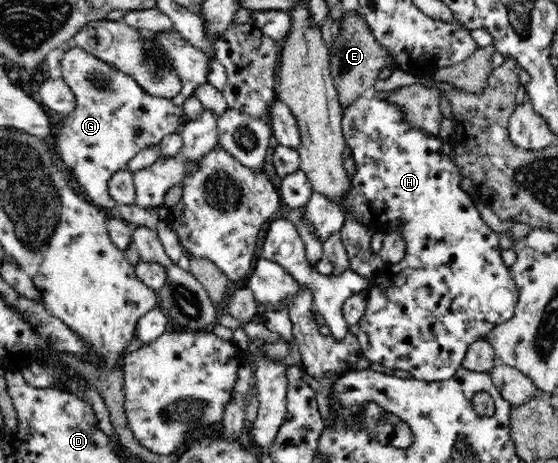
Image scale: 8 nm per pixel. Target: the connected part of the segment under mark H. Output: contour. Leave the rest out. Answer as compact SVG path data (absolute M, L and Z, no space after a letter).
M371 94L361 95L360 98L354 99L352 103L348 103L345 107L341 108L340 128L347 148L350 147L350 155L356 161L356 174L353 174L349 179L350 187L348 187L348 192L342 196L340 202L329 198L329 196L313 193L306 208L304 208L304 221L312 227L312 231L319 236L322 242L334 232L340 232L342 226L347 224L349 217L354 219L358 225L366 226L373 233L386 231L392 222L399 222L399 226L394 230L394 233L398 233L405 246L405 258L398 262L398 264L388 264L382 272L377 273L372 278L370 287L366 290L366 310L358 324L359 328L356 330L361 352L372 363L378 362L378 364L388 368L407 370L414 378L426 380L452 378L456 374L456 370L463 366L468 346L474 340L486 338L493 329L514 317L515 306L519 301L519 290L517 289L514 275L511 273L511 268L504 263L503 250L498 241L499 234L491 230L486 225L486 222L482 220L476 209L474 198L462 191L463 174L453 160L453 147L440 135L428 136L426 133L422 133L420 129L412 128L412 125L404 120L404 116L401 116L399 108L396 108L396 105L392 105L392 102L380 100Z

